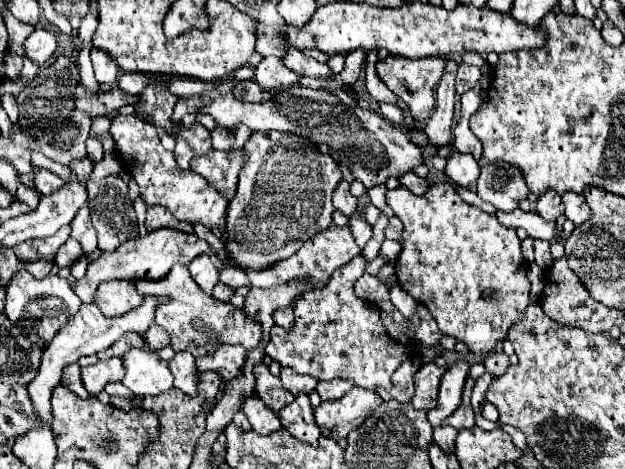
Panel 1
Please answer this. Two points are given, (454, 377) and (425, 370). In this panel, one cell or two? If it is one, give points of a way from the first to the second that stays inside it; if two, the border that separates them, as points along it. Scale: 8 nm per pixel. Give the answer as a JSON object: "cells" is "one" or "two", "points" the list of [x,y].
{"cells":"two","points":[[427,412],[434,409],[434,407],[436,407],[437,405],[440,379],[442,378],[442,375],[447,371],[446,367]]}

